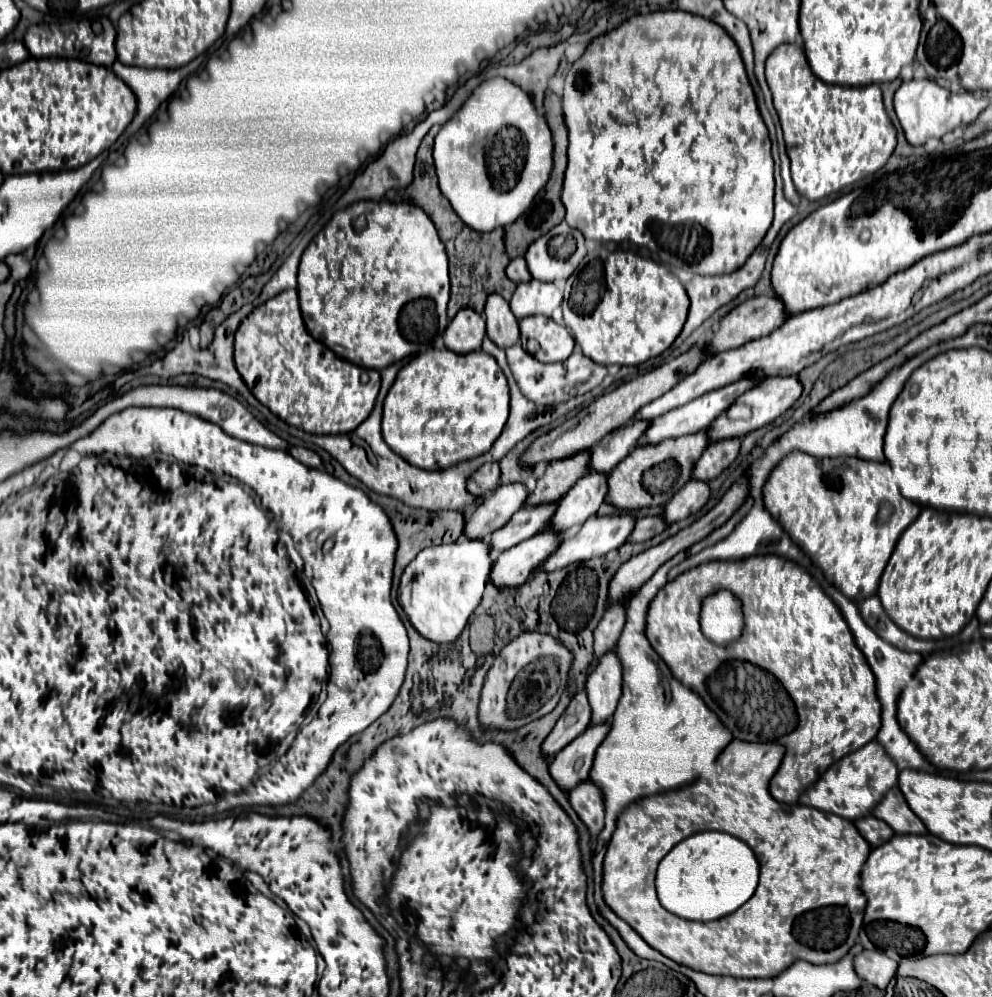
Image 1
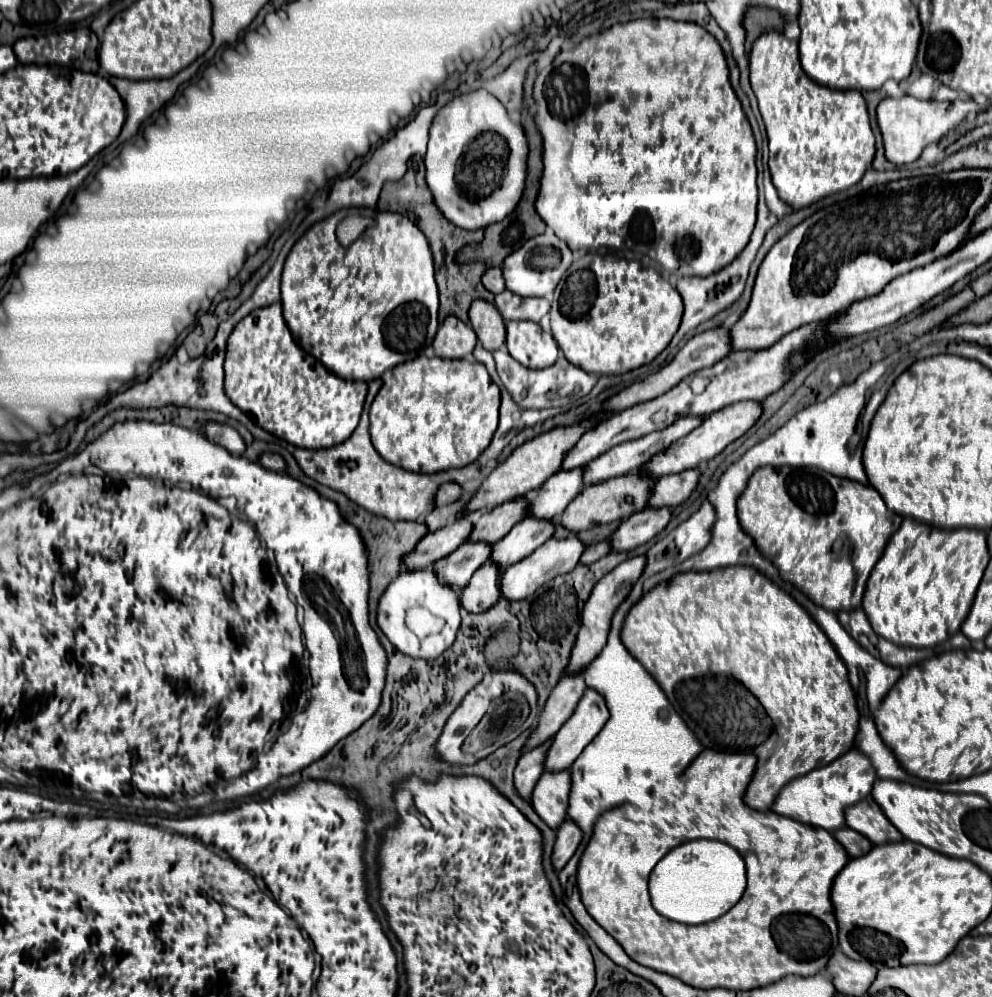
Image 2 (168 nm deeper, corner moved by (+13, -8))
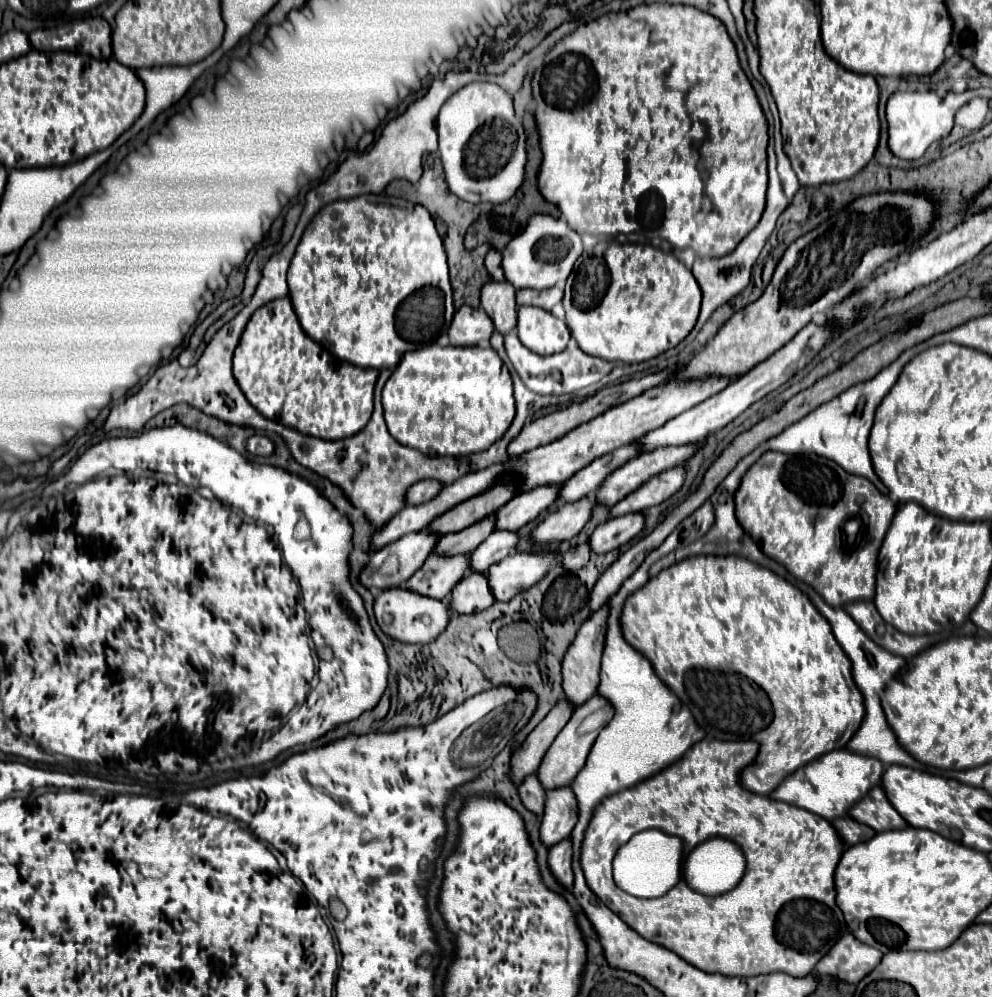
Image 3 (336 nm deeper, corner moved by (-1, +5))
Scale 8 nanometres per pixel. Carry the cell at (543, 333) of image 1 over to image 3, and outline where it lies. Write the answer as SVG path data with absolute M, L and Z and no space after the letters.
M519 306L517 332L521 344L539 354L561 352L571 338L563 320L557 320L551 312L535 306Z

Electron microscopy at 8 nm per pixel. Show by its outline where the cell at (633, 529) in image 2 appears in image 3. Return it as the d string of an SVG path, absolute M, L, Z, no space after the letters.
M641 514L611 518L593 530L593 534L589 536L589 550L591 554L607 554L635 538L643 530L643 526L645 522Z

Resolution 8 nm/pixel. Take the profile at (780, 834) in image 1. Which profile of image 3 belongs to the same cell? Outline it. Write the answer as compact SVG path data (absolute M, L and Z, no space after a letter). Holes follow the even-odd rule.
M701 740L699 744L693 744L693 748L677 760L677 764L671 764L663 772L635 784L635 788L607 796L607 800L599 802L595 816L587 826L581 846L581 868L589 888L601 898L603 904L619 914L623 922L637 930L645 940L663 944L703 972L719 972L725 976L785 972L789 976L803 978L813 972L815 964L839 938L837 924L843 922L843 914L835 904L833 872L843 854L843 842L831 822L823 820L821 816L785 802L777 802L769 796L753 794L739 784L739 772L757 756L757 748L757 742ZM645 828L659 828L667 834L683 838L685 850L689 852L699 842L709 838L731 838L743 850L747 860L743 880L723 896L703 896L685 882L681 882L669 894L653 900L643 900L621 892L611 878L613 856L621 844Z

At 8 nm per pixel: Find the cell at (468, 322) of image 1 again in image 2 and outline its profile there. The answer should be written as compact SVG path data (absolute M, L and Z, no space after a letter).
M449 315L439 327L437 337L433 339L433 349L437 357L463 359L471 355L475 343L477 343L475 331L455 315Z

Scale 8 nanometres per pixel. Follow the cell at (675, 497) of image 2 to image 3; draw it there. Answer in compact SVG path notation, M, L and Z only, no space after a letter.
M681 466L669 468L669 470L653 476L651 480L641 484L635 492L627 494L621 502L611 506L609 518L641 512L641 510L647 510L651 506L661 504L663 500L673 496L683 486L683 478L685 478L685 470Z

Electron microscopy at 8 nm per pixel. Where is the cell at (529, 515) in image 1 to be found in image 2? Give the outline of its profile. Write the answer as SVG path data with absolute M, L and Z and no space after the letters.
M473 541L473 543L461 545L451 555L439 559L433 565L433 569L449 585L457 585L459 589L465 589L471 575L483 563L489 561L489 549L493 549L493 545L485 545L485 541Z

